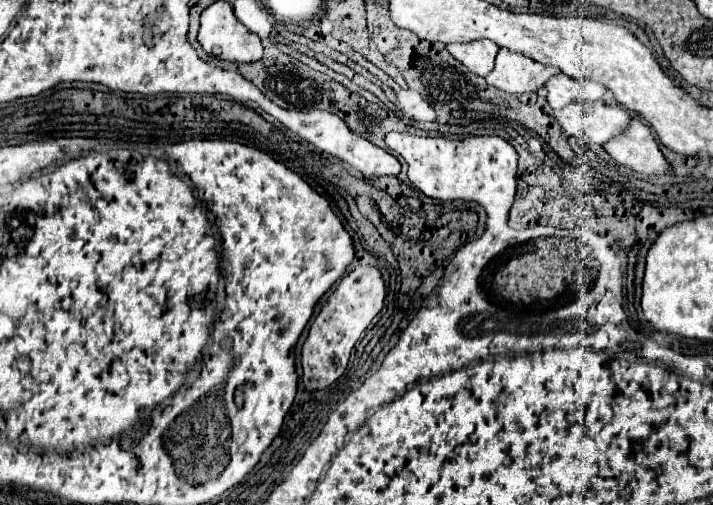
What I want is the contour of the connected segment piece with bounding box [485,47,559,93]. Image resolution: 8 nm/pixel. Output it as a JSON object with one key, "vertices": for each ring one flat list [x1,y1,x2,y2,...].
{"vertices":[[501,47,495,67,485,81,505,93,529,93,543,87,545,81,555,73,559,73,555,67,541,65,523,53]]}

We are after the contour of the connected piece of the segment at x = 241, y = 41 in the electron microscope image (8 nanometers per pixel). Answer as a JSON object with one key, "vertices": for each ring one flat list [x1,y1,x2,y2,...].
{"vertices":[[217,1,209,5,201,13,201,29,199,29,199,43,205,49,207,55,217,57,221,61,233,61,233,63,253,63,263,57,261,41,255,33,251,33,235,15,233,7,227,1]]}

